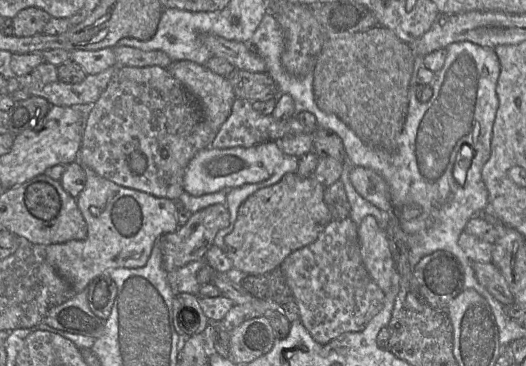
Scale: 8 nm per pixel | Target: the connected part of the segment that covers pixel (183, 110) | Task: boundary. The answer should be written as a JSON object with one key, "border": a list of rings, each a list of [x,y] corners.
{"border":[[[119,66],[118,71],[113,75],[108,86],[101,94],[96,103],[91,107],[88,114],[81,147],[78,151],[77,162],[84,168],[89,167],[101,177],[108,179],[120,186],[149,193],[156,197],[162,197],[177,201],[184,192],[184,175],[191,159],[197,152],[204,148],[211,147],[217,132],[213,131],[203,120],[197,99],[175,79],[167,68],[161,66],[130,67]]]}

